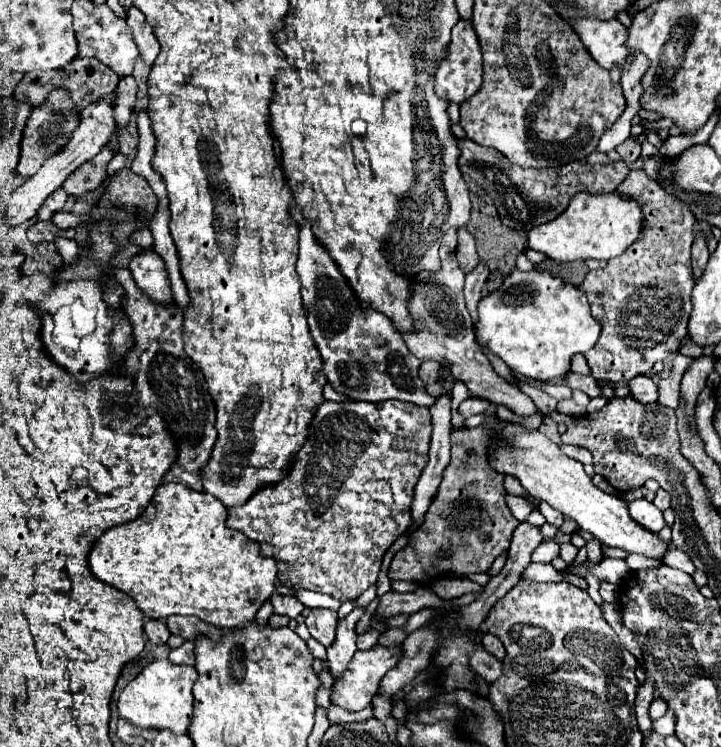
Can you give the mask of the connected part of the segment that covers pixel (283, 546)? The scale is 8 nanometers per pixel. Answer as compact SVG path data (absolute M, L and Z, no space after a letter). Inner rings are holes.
M324 402L318 410L316 416L310 424L310 434L306 444L302 446L302 450L296 454L294 464L290 474L268 488L262 488L260 492L256 492L244 506L240 508L230 508L230 516L228 516L228 526L242 530L248 538L254 538L260 544L260 550L264 556L270 556L276 560L278 564L278 580L280 584L288 586L290 590L312 590L312 592L320 592L320 594L328 594L340 602L354 602L366 588L370 588L372 584L376 584L378 580L378 572L382 566L382 558L386 554L386 550L394 544L394 540L406 532L406 528L412 524L412 516L410 516L410 504L414 498L414 486L424 470L424 466L428 464L428 442L430 442L430 410L424 406L412 406L410 402L382 402L382 404L368 404L368 402L346 402L346 404L338 404L338 402ZM400 440L410 440L410 444L406 444L404 450L398 450L396 444Z

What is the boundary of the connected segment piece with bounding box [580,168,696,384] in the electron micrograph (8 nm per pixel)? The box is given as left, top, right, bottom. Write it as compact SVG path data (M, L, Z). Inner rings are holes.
M630 170L626 180L618 186L620 194L632 194L640 198L644 216L646 216L646 228L644 238L640 242L634 242L622 256L608 260L608 266L602 270L592 270L580 290L588 296L592 316L600 320L602 334L592 350L584 354L588 360L588 366L592 370L592 376L600 382L612 382L612 384L626 384L632 378L646 374L652 370L654 362L668 358L676 350L680 350L682 342L688 334L688 318L692 312L690 294L694 288L692 278L692 266L690 266L690 246L692 246L692 226L696 222L694 214L688 210L688 204L682 200L666 194L654 180L650 180L644 170Z

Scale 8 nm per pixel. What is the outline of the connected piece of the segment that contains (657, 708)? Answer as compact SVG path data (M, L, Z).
M654 698L652 704L650 704L650 718L656 720L656 718L660 718L666 710L668 710L668 702L666 702L664 698Z

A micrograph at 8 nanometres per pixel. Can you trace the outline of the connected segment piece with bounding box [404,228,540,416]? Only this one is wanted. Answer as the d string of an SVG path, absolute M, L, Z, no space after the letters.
M450 228L444 234L442 246L440 246L440 260L442 268L436 274L436 280L428 286L422 282L412 282L412 300L410 300L410 310L412 318L416 318L416 334L404 334L404 342L408 350L422 362L434 360L442 366L446 366L456 380L462 380L466 388L470 390L470 396L476 398L486 398L492 404L504 404L508 406L514 414L518 416L534 416L540 414L540 410L534 406L534 402L520 390L516 390L514 384L508 384L504 378L500 378L488 358L482 354L480 346L476 344L474 328L470 314L464 306L464 272L460 270L458 262L450 258L450 254L456 250L456 230Z

